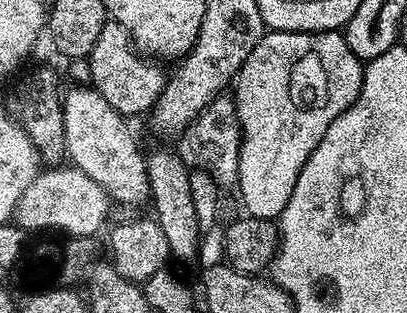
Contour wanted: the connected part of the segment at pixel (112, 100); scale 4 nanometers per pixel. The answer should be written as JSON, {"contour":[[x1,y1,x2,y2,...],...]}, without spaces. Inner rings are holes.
{"contour":[[108,22,104,30,100,30,100,38,96,38,96,46,92,46,90,55,92,78,90,84,121,116,133,118,141,112,149,113,160,94,166,88,167,73,157,68,159,65,153,59,147,58,130,39,124,26]]}

